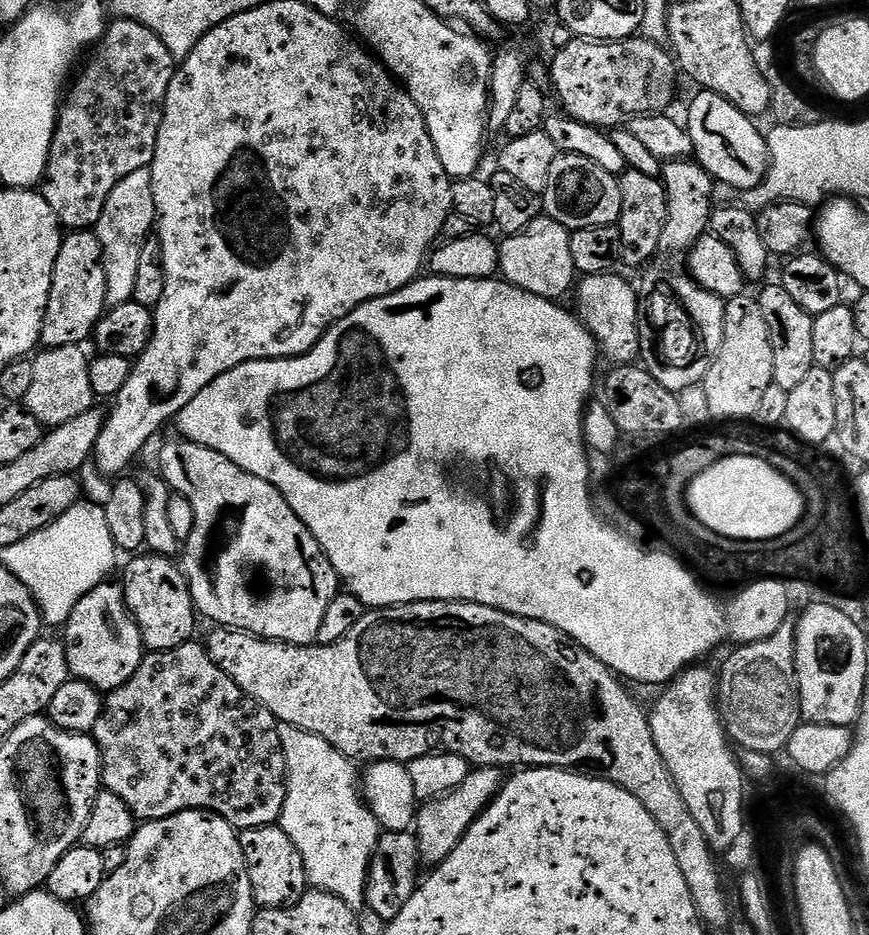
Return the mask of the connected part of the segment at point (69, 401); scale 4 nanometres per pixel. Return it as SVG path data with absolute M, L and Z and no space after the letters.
M79 344L61 348L44 348L32 360L34 379L30 385L30 394L26 394L22 404L30 414L34 414L34 418L38 418L38 422L43 424L45 429L60 427L63 423L70 422L72 418L94 408L88 369L90 356L89 353L84 353L84 350Z

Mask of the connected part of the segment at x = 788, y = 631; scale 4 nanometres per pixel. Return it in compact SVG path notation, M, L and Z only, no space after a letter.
M789 622L778 626L778 630L774 634L770 634L770 638L762 638L762 642L754 642L753 644L741 644L724 660L724 665L718 668L718 683L716 686L716 703L720 710L720 719L724 721L724 731L733 741L736 740L741 745L741 749L750 752L763 752L765 754L777 754L776 752L783 753L787 749L790 738L794 734L796 727L802 723L800 713L800 698L798 678L796 677L795 670L795 646L796 646L796 624Z

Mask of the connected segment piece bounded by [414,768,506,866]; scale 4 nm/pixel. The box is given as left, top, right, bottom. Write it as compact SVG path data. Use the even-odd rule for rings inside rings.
M476 768L469 771L466 782L458 786L453 792L439 796L437 800L429 800L417 811L414 825L414 835L418 842L420 859L425 865L435 866L444 859L462 842L466 830L488 808L493 798L500 793L506 779L505 773L499 768Z

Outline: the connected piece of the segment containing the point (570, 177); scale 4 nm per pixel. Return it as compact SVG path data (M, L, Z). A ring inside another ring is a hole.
M569 152L557 155L554 166L550 166L550 182L546 182L542 199L547 216L562 222L562 226L569 230L616 224L622 214L619 179L613 173L602 170L602 166L598 166L590 158L582 158Z

